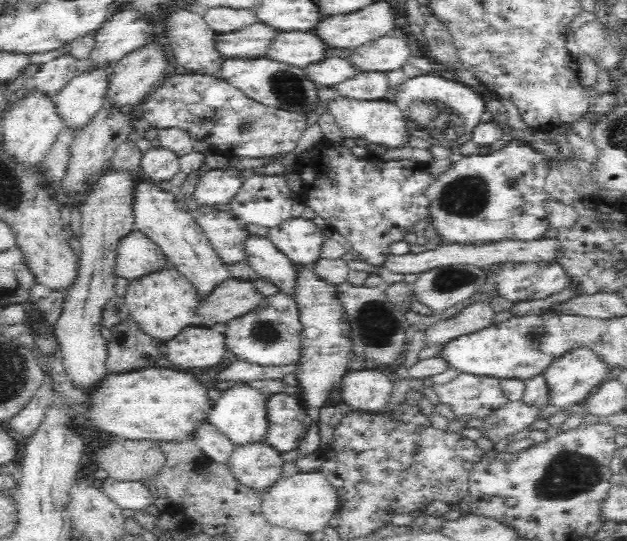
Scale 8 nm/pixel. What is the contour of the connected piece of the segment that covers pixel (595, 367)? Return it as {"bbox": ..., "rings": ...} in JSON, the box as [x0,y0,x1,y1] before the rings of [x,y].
{"bbox":[543,346,611,407],"rings":[[[577,346],[558,356],[543,374],[551,391],[551,405],[571,407],[581,405],[593,390],[608,380],[611,377],[611,368],[594,348]]]}

